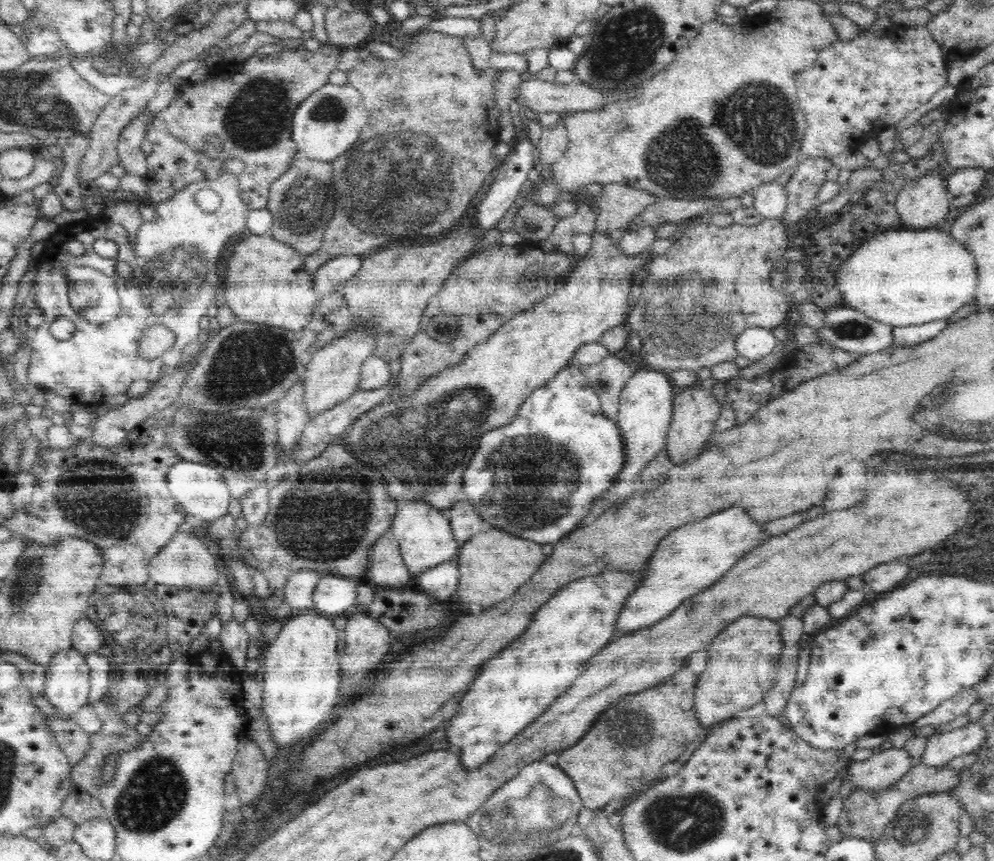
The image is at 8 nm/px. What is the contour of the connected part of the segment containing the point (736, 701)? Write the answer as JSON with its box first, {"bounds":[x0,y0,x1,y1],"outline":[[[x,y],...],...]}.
{"bounds":[694,618,783,727],"outline":[[[738,618],[726,630],[722,630],[712,644],[708,646],[708,664],[706,670],[698,678],[696,696],[694,696],[694,710],[696,718],[703,727],[716,726],[735,718],[741,710],[754,706],[765,697],[769,691],[770,676],[766,676],[766,660],[768,670],[778,672],[779,657],[782,654],[783,644],[780,640],[780,626],[768,618]]]}

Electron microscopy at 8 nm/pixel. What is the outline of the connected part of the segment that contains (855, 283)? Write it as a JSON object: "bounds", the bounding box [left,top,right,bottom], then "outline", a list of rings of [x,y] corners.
{"bounds":[836,226,978,327],"outline":[[[898,226],[896,228],[884,230],[877,235],[872,235],[870,240],[862,243],[862,246],[858,247],[858,250],[855,250],[853,253],[850,253],[850,256],[844,260],[840,266],[838,266],[838,272],[836,272],[836,286],[838,286],[838,291],[844,299],[844,305],[854,310],[859,310],[862,314],[869,316],[870,318],[877,320],[878,322],[883,322],[890,327],[906,327],[906,326],[917,326],[917,325],[926,325],[928,322],[934,320],[940,320],[942,318],[949,318],[954,312],[972,302],[972,296],[974,296],[974,288],[978,284],[978,278],[976,278],[978,270],[974,266],[974,258],[970,252],[966,252],[964,246],[960,246],[953,238],[950,238],[950,234],[946,234],[944,230],[938,232],[932,228],[926,229],[910,229],[904,230],[904,227]]]}

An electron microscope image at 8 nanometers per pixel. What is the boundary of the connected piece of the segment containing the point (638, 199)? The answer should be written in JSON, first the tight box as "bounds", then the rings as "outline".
{"bounds":[593,183,658,235],"outline":[[[620,183],[604,185],[600,197],[593,201],[597,213],[595,229],[619,235],[620,230],[629,226],[629,221],[656,201],[658,198],[639,188]]]}

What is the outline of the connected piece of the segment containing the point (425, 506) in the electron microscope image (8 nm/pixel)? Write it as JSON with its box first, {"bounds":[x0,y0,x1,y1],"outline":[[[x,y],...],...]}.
{"bounds":[389,502,460,574],"outline":[[[402,502],[393,516],[393,523],[389,530],[398,542],[399,549],[407,569],[412,574],[419,574],[424,570],[453,560],[459,553],[460,545],[450,530],[450,521],[442,510],[434,510],[427,502]]]}

